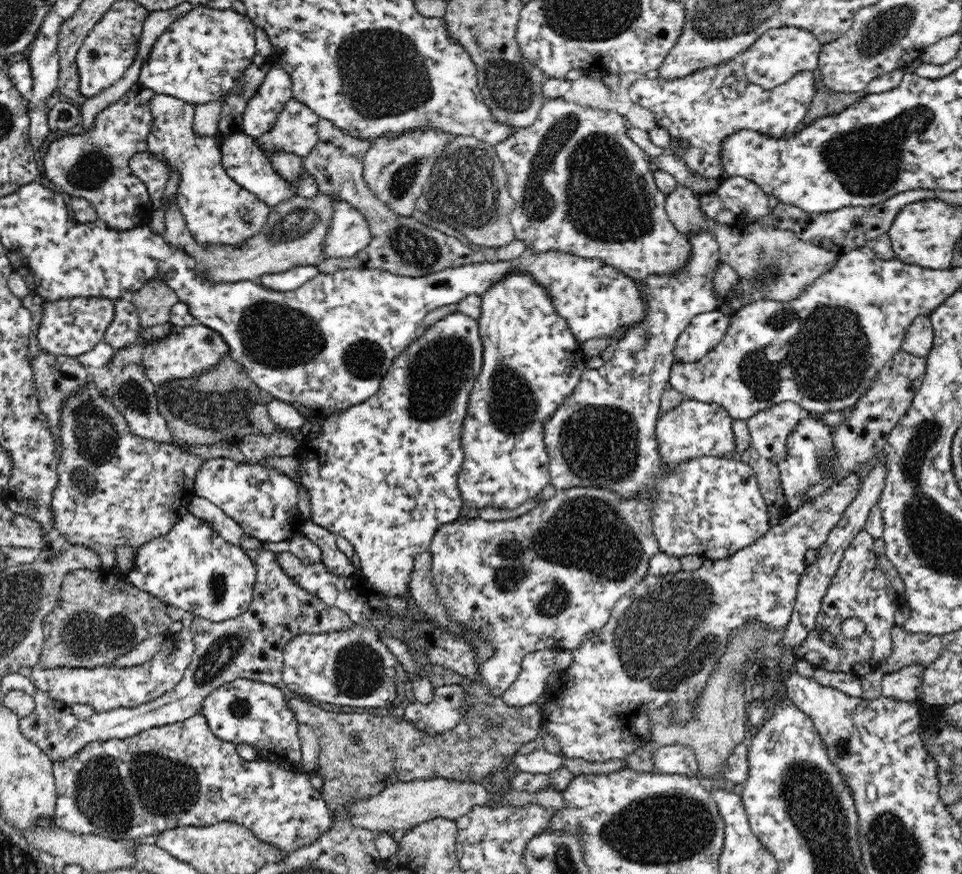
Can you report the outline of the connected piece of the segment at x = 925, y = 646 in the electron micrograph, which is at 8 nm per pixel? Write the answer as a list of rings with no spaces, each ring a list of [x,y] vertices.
[[[896,625],[891,630],[891,639],[892,652],[878,666],[878,670],[884,675],[910,664],[921,664],[927,667],[942,652],[943,641],[940,635],[910,634],[903,627]]]

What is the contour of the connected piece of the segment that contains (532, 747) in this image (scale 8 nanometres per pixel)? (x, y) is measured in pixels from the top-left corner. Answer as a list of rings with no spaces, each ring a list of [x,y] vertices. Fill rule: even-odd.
[[[542,736],[526,742],[518,752],[512,762],[516,763],[520,771],[532,774],[550,774],[562,766],[564,758],[554,755],[544,749]]]

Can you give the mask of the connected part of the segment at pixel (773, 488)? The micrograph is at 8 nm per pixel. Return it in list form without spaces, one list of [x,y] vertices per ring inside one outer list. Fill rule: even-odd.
[[[749,446],[744,451],[740,460],[748,463],[756,473],[760,493],[768,505],[770,526],[780,524],[790,513],[784,491],[782,491],[778,464],[774,460],[762,457],[753,446]]]

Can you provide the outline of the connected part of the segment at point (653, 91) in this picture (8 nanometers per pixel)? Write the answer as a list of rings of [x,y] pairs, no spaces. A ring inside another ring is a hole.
[[[737,59],[696,70],[684,78],[662,80],[653,74],[643,76],[628,88],[630,100],[651,110],[658,127],[685,142],[677,154],[686,162],[691,174],[713,178],[720,184],[729,177],[722,165],[722,142],[730,134],[753,130],[774,138],[791,135],[806,116],[816,92],[815,75],[810,70],[798,72],[773,90],[763,90],[748,81]]]

